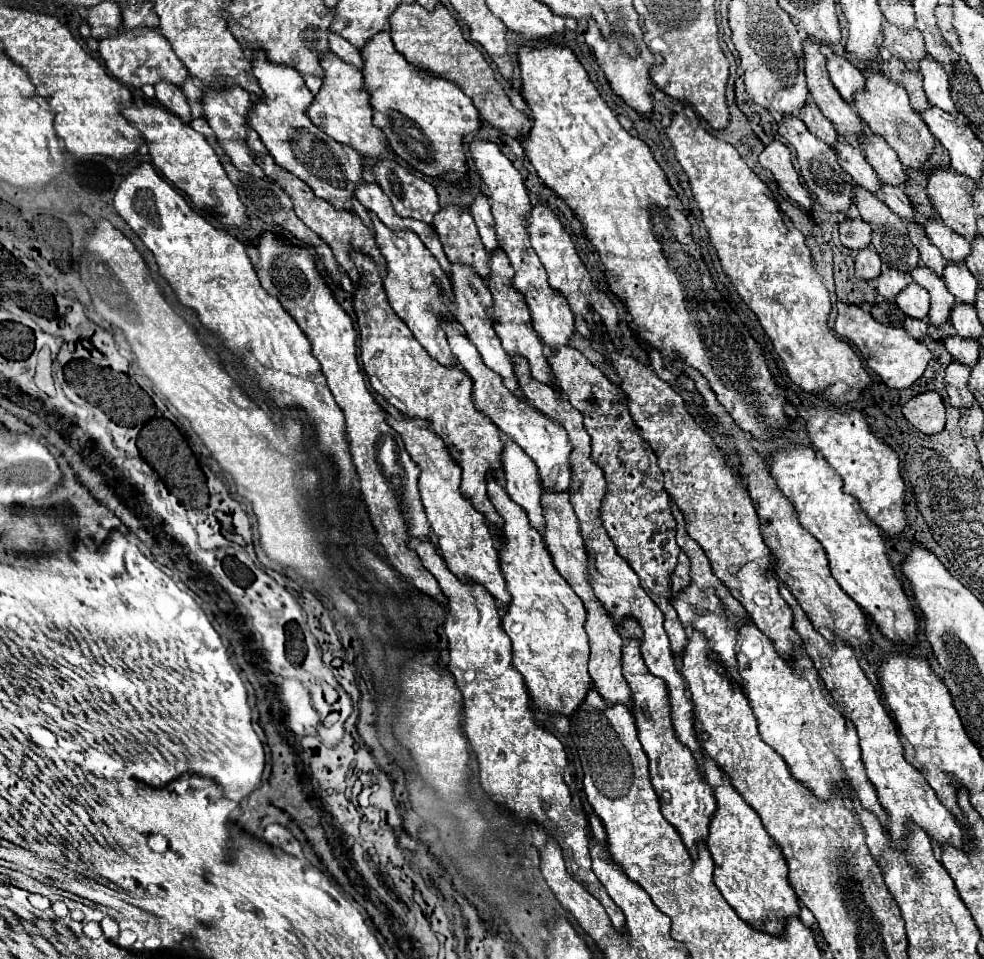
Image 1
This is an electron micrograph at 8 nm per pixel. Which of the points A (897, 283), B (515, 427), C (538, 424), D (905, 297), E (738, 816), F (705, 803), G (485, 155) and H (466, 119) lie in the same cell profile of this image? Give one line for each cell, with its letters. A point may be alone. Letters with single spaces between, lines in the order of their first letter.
A
B C
D
E
F
G
H

